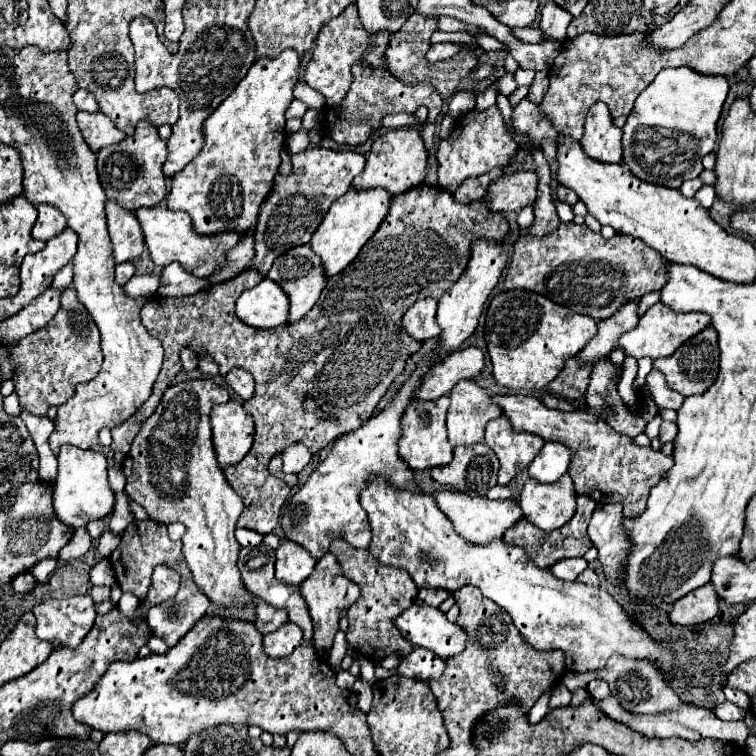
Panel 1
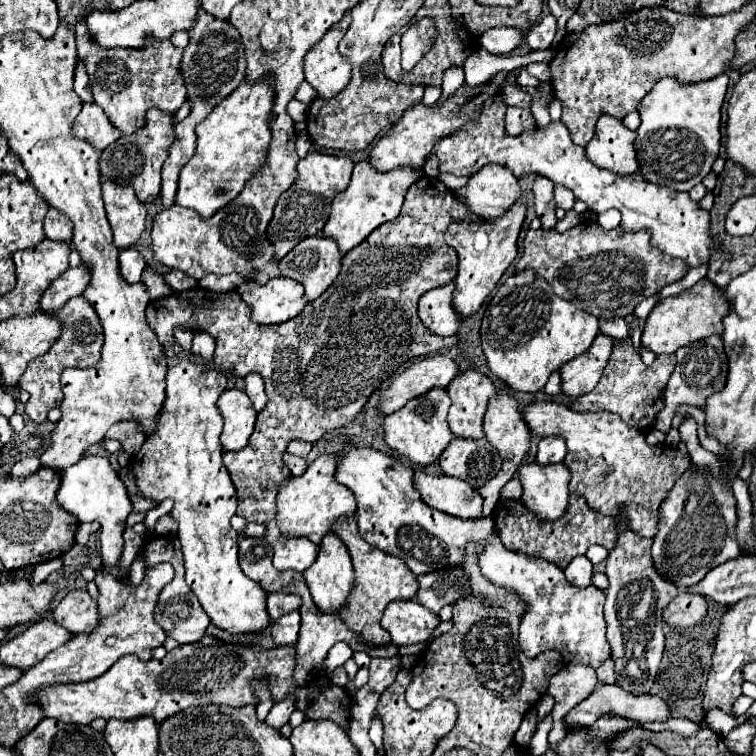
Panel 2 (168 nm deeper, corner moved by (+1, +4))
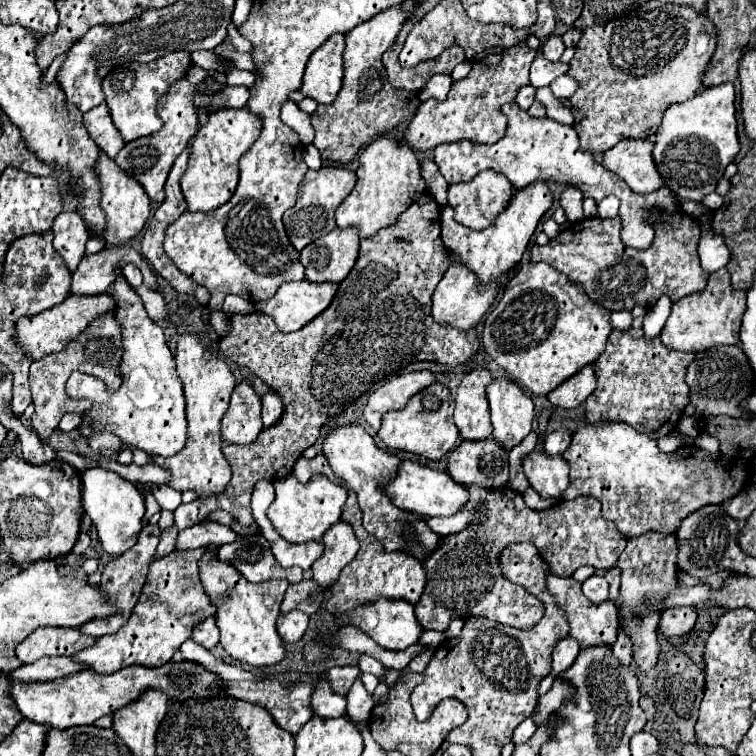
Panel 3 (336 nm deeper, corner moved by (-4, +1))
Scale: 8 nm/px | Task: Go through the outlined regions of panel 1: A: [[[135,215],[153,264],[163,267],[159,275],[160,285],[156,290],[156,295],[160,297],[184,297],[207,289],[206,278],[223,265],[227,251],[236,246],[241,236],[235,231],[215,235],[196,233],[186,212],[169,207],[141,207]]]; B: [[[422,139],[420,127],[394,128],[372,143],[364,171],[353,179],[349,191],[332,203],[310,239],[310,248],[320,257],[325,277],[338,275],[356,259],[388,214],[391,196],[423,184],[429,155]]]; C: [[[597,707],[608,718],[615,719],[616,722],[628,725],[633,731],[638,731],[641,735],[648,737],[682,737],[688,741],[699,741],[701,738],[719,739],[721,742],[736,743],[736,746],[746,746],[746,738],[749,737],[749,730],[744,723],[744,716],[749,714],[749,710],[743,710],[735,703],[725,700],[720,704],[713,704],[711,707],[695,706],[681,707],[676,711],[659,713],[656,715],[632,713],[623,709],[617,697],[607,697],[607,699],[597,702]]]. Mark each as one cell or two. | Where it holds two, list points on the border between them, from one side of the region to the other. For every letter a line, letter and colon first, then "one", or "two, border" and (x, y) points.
A: two, border (163, 267), (176, 261), (188, 272), (205, 279)
B: two, border (351, 188), (369, 189), (381, 187), (391, 195)
C: two, border (710, 707), (711, 712), (722, 720), (743, 720)

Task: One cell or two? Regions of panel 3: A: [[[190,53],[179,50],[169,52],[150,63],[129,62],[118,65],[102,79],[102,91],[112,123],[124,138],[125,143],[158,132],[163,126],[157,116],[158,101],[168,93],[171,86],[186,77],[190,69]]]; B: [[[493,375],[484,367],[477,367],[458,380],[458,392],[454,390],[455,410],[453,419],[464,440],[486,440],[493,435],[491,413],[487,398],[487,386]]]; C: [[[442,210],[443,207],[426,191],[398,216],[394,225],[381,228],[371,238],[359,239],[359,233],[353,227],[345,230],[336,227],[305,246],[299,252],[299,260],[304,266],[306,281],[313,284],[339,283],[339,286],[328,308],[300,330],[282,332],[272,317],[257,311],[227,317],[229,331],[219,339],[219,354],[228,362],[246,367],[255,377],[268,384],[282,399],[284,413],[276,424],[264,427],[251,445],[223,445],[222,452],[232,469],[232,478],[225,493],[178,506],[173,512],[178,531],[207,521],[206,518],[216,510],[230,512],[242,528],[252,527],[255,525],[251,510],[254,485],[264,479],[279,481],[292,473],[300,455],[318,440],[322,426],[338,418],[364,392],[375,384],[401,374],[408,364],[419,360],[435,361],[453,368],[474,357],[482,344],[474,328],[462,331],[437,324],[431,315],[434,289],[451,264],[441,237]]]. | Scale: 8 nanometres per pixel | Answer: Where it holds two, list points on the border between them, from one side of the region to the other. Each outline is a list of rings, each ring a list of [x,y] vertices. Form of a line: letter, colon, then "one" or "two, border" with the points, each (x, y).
A: one
B: one
C: two, border (359, 239), (356, 259), (345, 278), (339, 283)

